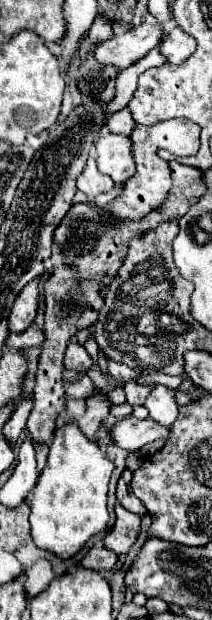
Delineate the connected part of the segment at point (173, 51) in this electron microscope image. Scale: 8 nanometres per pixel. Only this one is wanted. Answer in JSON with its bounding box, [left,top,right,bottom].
[160,29,196,65]

